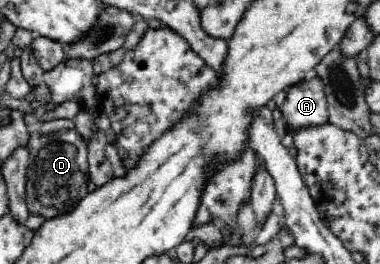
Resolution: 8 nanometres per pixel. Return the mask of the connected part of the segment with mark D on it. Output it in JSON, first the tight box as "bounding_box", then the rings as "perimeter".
{"bounding_box":[26,128,90,219],"perimeter":[[[63,128],[49,133],[29,133],[30,147],[26,174],[26,202],[30,213],[51,219],[74,212],[74,209],[90,194],[88,184],[88,148],[82,135],[74,129]]]}

